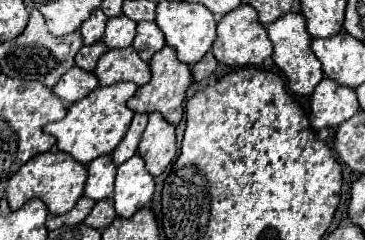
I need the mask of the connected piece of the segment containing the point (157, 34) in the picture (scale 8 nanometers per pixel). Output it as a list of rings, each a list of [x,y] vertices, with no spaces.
[[[140,22],[136,28],[136,38],[132,42],[134,50],[140,54],[142,60],[150,60],[152,54],[156,54],[166,44],[162,30],[156,28],[154,22]]]

